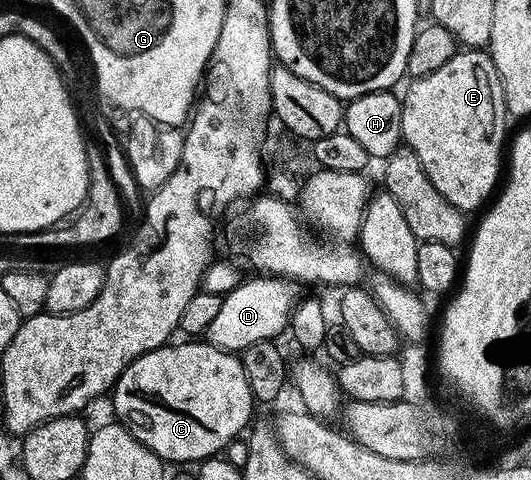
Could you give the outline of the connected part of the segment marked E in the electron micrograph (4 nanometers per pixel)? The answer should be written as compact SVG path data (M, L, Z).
M484 49L461 50L454 57L450 57L450 61L446 61L446 65L442 65L442 69L434 69L434 73L430 73L421 79L412 79L409 84L408 92L403 92L400 105L400 133L403 142L406 144L407 150L415 153L418 157L418 161L422 165L422 169L426 173L426 177L430 177L430 185L434 185L434 189L438 189L438 193L442 193L442 197L446 197L446 201L450 201L450 205L454 205L457 209L465 213L471 213L471 211L476 210L479 212L481 208L493 198L494 192L501 182L502 163L500 167L500 154L502 154L503 151L505 154L506 151L506 139L504 143L504 126L510 122L508 106L504 100L504 86L498 77L498 69L494 65L492 56Z

